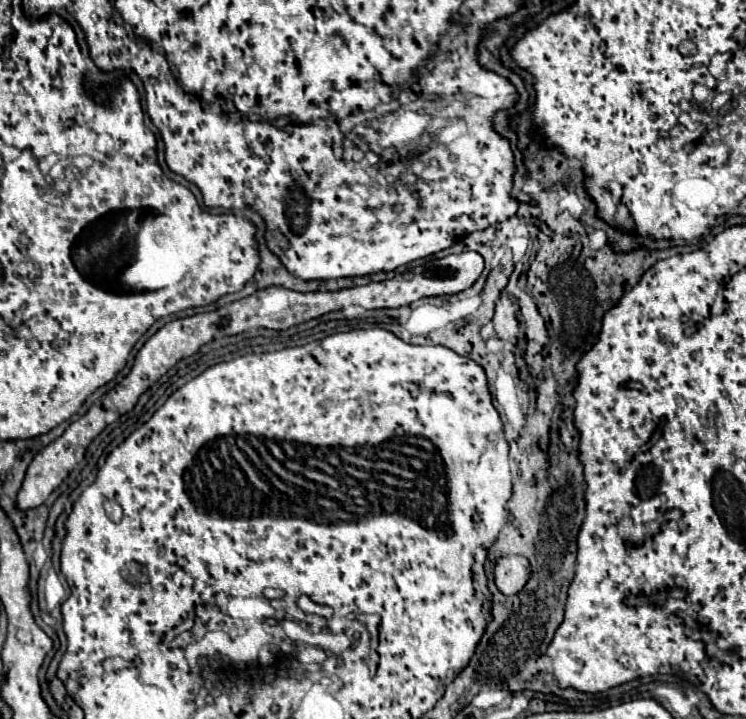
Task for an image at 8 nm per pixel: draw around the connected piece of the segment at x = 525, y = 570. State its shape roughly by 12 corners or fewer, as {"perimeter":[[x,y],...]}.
{"perimeter":[[505,555],[495,565],[503,595],[519,593],[529,581],[529,561]]}

